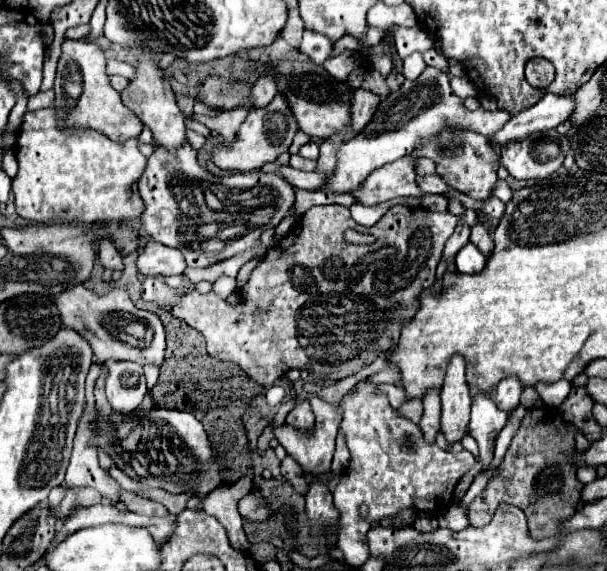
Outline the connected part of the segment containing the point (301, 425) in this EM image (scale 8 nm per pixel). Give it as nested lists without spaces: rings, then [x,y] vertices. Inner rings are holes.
[[[296,404],[286,416],[286,424],[300,432],[310,432],[314,428],[314,414],[310,410],[310,404]]]

